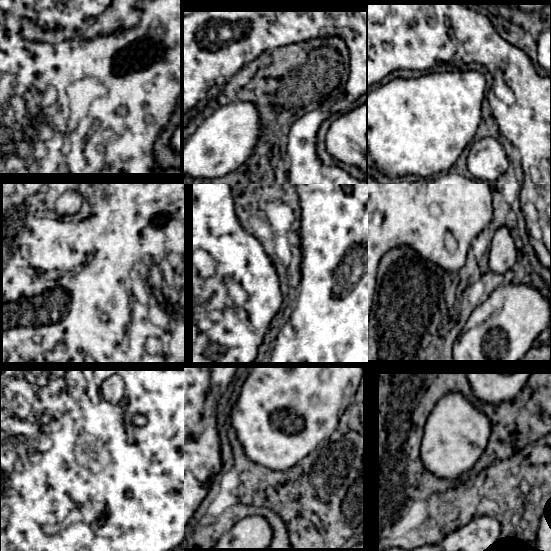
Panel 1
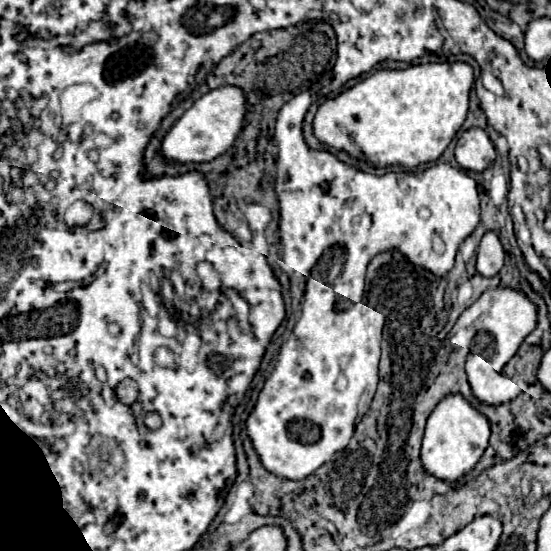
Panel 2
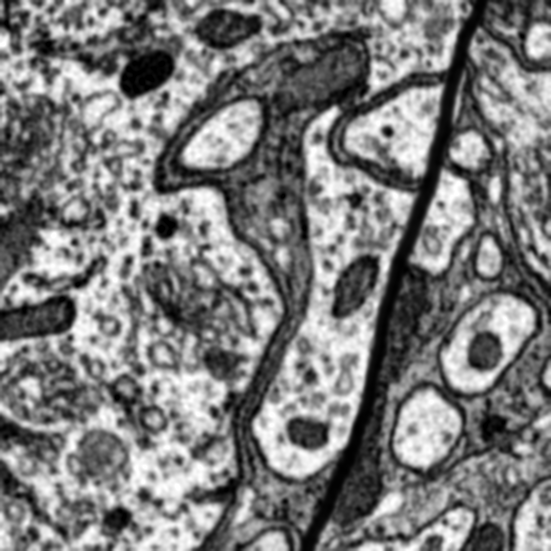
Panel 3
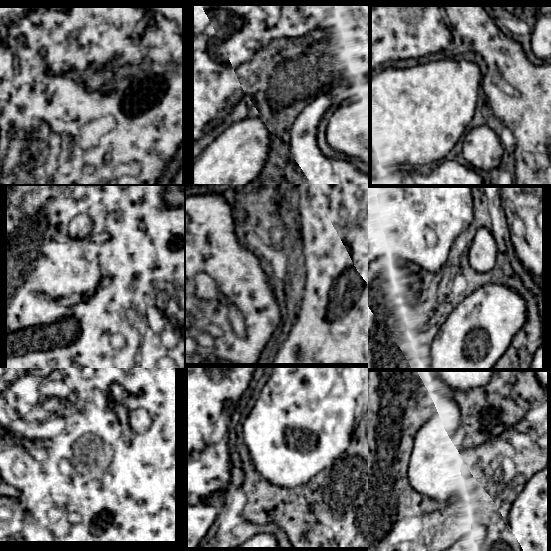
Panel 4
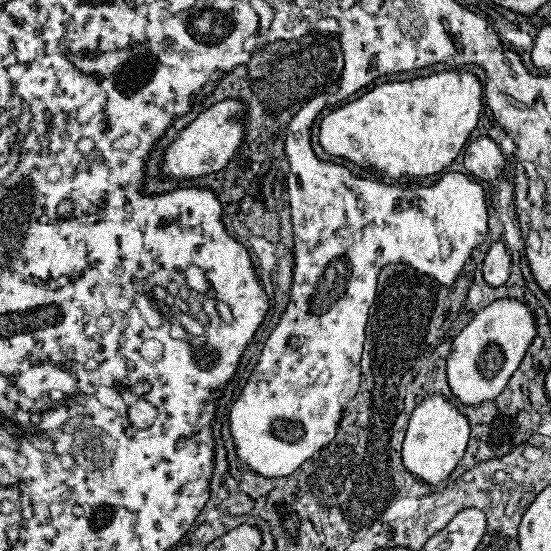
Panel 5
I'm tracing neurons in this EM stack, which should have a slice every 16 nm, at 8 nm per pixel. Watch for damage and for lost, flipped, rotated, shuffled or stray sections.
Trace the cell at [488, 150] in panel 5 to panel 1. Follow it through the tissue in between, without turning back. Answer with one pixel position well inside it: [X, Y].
[488, 161]

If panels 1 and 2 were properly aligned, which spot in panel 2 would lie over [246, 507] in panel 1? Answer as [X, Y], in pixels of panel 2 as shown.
[264, 516]

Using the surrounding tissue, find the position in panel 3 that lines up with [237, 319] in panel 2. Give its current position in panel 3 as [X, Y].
[237, 318]

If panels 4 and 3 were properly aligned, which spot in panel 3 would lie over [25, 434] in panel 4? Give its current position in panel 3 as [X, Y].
[33, 431]

